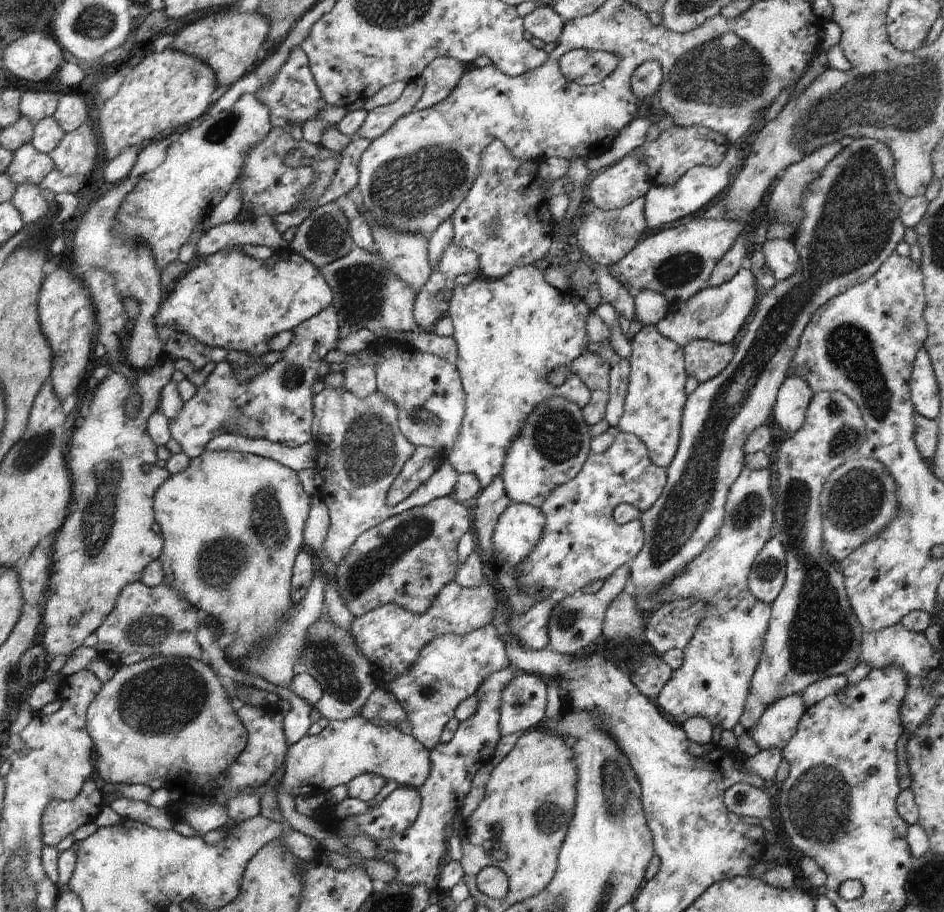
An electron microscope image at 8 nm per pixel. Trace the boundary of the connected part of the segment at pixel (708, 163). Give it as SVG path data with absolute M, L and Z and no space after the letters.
M674 125L672 128L662 132L654 142L644 142L642 146L634 150L646 162L649 181L652 185L669 186L674 185L688 170L696 166L716 167L724 160L730 144L718 132L713 132L705 127L680 127Z

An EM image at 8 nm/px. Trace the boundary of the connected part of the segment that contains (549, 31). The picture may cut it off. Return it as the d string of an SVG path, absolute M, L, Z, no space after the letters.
M536 7L530 14L523 17L523 27L534 38L540 38L542 42L557 43L562 35L564 20L552 9Z

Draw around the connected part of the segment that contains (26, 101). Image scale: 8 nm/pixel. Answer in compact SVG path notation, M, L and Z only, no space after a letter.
M28 90L21 94L19 114L34 125L43 118L52 118L57 109L58 93Z

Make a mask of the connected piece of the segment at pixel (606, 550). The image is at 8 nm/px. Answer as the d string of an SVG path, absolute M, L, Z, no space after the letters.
M618 432L613 444L604 453L592 453L580 473L569 482L554 488L539 507L545 517L541 540L515 569L515 582L522 595L532 595L543 588L550 588L556 595L573 596L592 590L606 581L624 564L634 561L643 548L643 526L638 519L624 525L616 524L613 511L617 505L627 503L642 513L648 511L662 495L667 482L664 468L654 465L646 446L634 434Z

